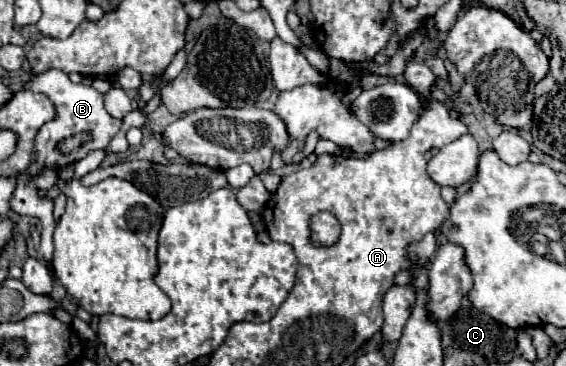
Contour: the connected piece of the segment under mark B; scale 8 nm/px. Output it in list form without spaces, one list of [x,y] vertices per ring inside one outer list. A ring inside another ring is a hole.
[[[50,70],[50,72],[44,72],[40,76],[36,76],[32,82],[26,84],[28,90],[34,90],[34,92],[42,92],[46,94],[54,106],[56,106],[56,112],[58,112],[58,120],[52,120],[50,124],[44,124],[42,126],[42,132],[38,132],[36,136],[36,152],[38,152],[38,164],[34,164],[34,168],[30,168],[30,174],[38,174],[40,170],[44,168],[62,168],[62,166],[68,166],[72,162],[78,162],[82,160],[88,152],[92,150],[100,150],[100,148],[106,148],[108,142],[118,134],[120,126],[122,126],[122,120],[114,120],[106,108],[104,108],[104,96],[100,92],[96,92],[92,86],[88,84],[74,84],[64,72],[58,72],[58,70]],[[78,132],[88,132],[90,134],[90,140],[82,146],[78,146],[76,150],[72,150],[70,154],[64,154],[58,150],[58,144],[66,138],[72,138],[74,134]]]

